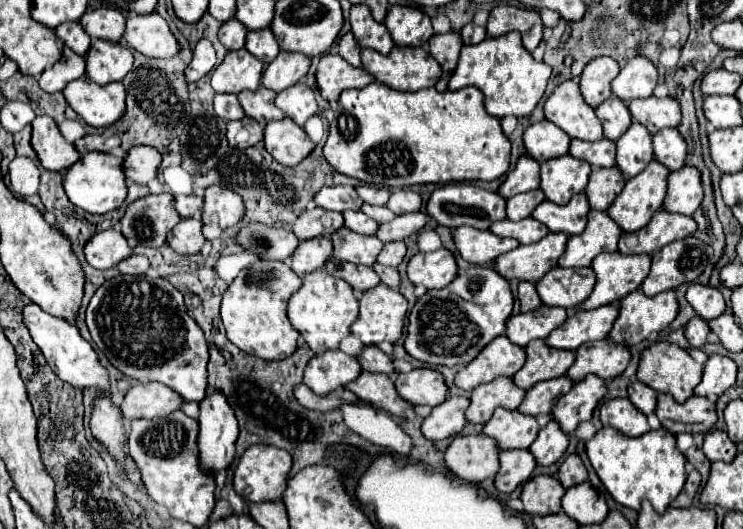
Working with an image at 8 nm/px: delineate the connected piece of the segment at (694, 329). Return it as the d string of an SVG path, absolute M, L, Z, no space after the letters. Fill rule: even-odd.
M692 317L684 327L684 337L692 347L702 347L706 343L706 335L710 333L708 323L702 317Z

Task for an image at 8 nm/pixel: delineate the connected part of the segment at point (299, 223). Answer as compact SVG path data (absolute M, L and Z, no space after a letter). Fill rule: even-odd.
M310 207L304 209L296 221L292 223L292 231L300 241L312 239L312 237L328 237L330 233L338 231L344 225L342 213L326 211L322 207Z

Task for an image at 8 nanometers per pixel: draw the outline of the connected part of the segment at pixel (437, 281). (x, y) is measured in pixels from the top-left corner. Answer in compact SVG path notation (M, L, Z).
M438 249L432 253L416 253L406 267L406 275L414 285L424 285L426 289L444 289L456 277L456 259L448 249Z

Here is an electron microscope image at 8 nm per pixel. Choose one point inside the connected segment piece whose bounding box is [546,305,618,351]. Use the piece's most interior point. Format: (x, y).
(582, 327)

